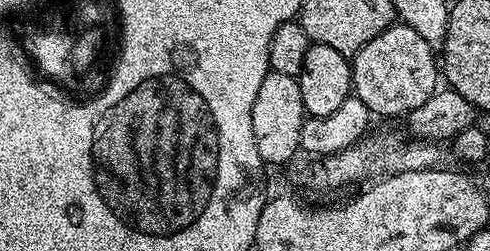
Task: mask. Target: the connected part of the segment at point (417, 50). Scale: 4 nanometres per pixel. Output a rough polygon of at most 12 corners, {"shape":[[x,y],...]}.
{"shape":[[395,24],[353,55],[353,97],[409,116],[440,86],[436,50]]}

